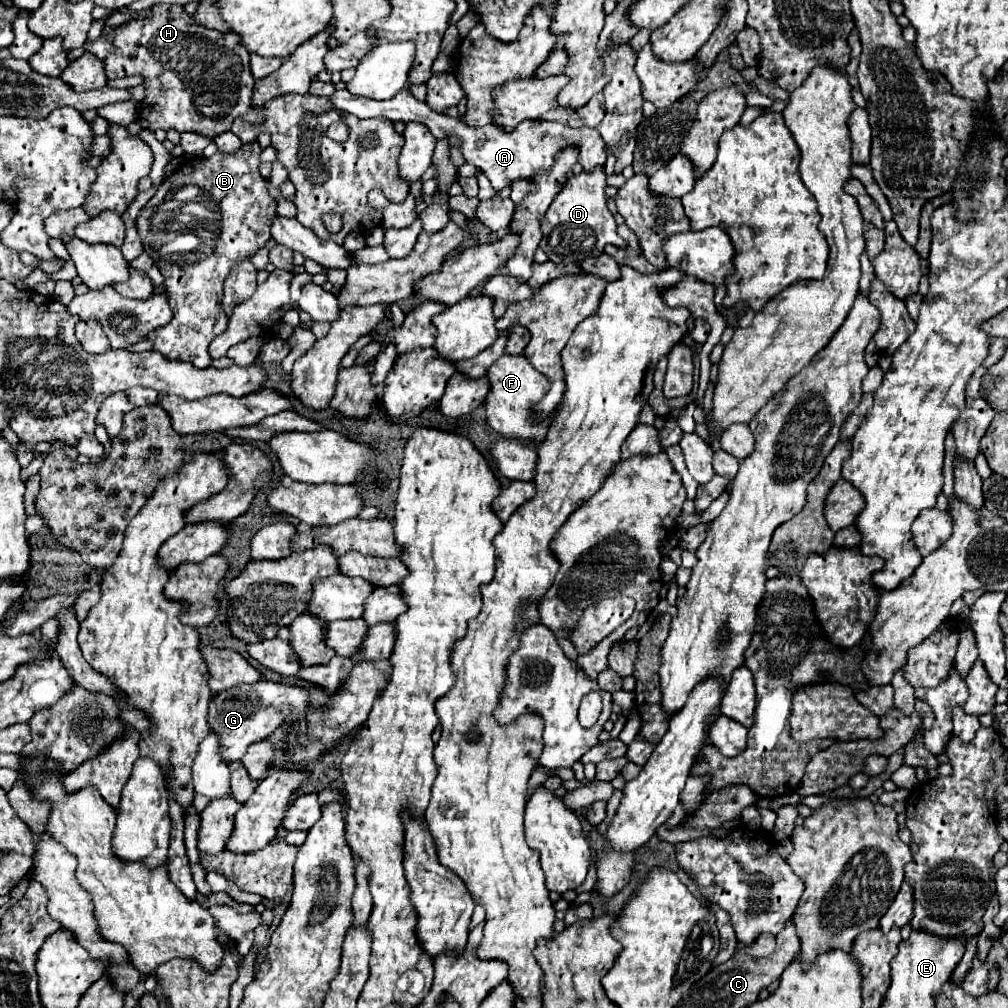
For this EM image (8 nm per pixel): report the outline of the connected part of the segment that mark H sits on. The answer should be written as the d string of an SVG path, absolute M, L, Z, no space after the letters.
M175 4L153 6L153 18L133 20L129 24L111 28L111 32L115 34L117 52L105 58L105 74L107 78L123 78L133 74L141 74L147 78L147 96L139 104L139 118L149 122L151 130L175 128L177 132L195 132L207 138L215 138L217 134L227 132L233 120L251 108L251 90L255 80L251 78L249 70L249 54L239 46L239 38L235 38L235 34L207 30L199 26L195 18L183 10L183 6Z

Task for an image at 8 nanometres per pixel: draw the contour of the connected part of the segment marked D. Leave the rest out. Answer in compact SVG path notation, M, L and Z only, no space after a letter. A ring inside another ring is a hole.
M593 170L593 172L581 172L579 176L569 176L563 182L561 192L555 196L549 210L541 216L541 250L549 256L555 264L571 264L581 262L585 258L597 258L603 254L603 248L607 244L613 244L617 248L627 248L627 242L617 236L617 224L613 214L607 210L607 198L605 198L605 172Z

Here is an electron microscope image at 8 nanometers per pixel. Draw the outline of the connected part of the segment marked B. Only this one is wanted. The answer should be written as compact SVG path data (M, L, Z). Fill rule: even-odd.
M243 144L233 154L213 154L211 158L191 160L191 164L181 166L173 174L173 180L167 178L159 186L157 194L137 216L137 232L143 248L157 262L165 278L163 286L167 300L175 310L175 316L167 326L147 334L155 344L155 350L167 360L191 362L197 368L211 366L213 360L207 348L229 324L229 318L221 308L223 282L235 262L253 256L271 238L271 222L277 214L277 202L267 194L265 178L259 174L259 154L261 146ZM187 184L199 186L211 198L211 210L193 216L193 212L185 212L183 206L171 206L171 202L175 202L171 188L179 190ZM203 214L205 220L201 220ZM171 224L173 238L169 234ZM185 234L199 236L201 244L195 244L193 250L179 252L179 238L183 244Z

